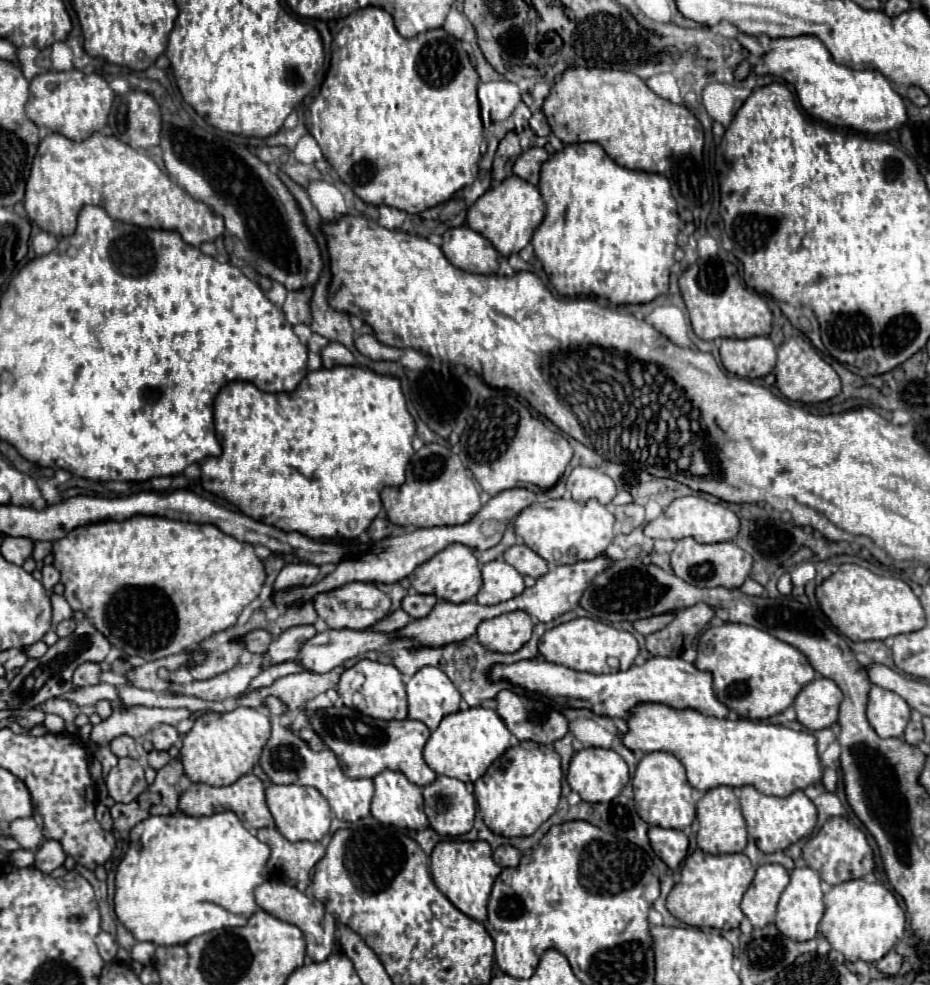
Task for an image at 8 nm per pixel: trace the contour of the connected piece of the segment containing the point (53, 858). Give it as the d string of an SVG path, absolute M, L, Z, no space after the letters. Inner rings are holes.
M44 841L42 847L36 851L36 863L34 867L42 873L50 873L58 867L62 867L66 855L62 851L62 845L58 845L58 841Z

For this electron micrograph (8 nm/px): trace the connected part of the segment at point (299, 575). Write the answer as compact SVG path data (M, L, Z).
M288 563L274 581L274 593L290 589L290 587L308 587L316 583L320 577L320 567L308 563Z

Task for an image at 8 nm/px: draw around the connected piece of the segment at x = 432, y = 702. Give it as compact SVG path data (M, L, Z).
M427 665L406 683L408 717L422 721L430 731L442 717L460 711L460 693L442 667Z

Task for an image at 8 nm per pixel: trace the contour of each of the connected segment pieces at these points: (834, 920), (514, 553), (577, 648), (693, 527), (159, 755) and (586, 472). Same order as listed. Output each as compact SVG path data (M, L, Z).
M864 879L834 885L824 895L826 911L818 931L846 961L880 961L902 939L906 923L906 915L892 893L881 883L866 883Z
M514 545L504 553L504 559L516 567L516 571L520 571L522 575L530 575L534 579L542 577L548 573L548 563L536 555L530 547L526 545Z
M582 617L582 619L572 619L568 623L562 623L542 635L542 641L538 643L540 655L556 665L576 669L576 671L588 671L588 673L606 673L606 659L608 657L618 657L620 659L620 669L626 671L628 667L634 665L634 659L638 657L638 641L632 633L614 629L608 623L602 623L598 619Z
M680 497L674 499L658 519L644 525L644 535L652 539L684 539L694 537L698 543L718 543L718 541L732 541L738 535L738 517L722 503L712 503L702 497Z
M152 749L152 751L148 753L148 765L154 767L156 771L162 769L164 765L168 765L168 761L170 761L168 751L156 751L156 749Z
M574 467L566 481L566 487L572 493L572 499L580 503L598 499L602 505L608 505L618 493L614 481L600 469L592 467Z

